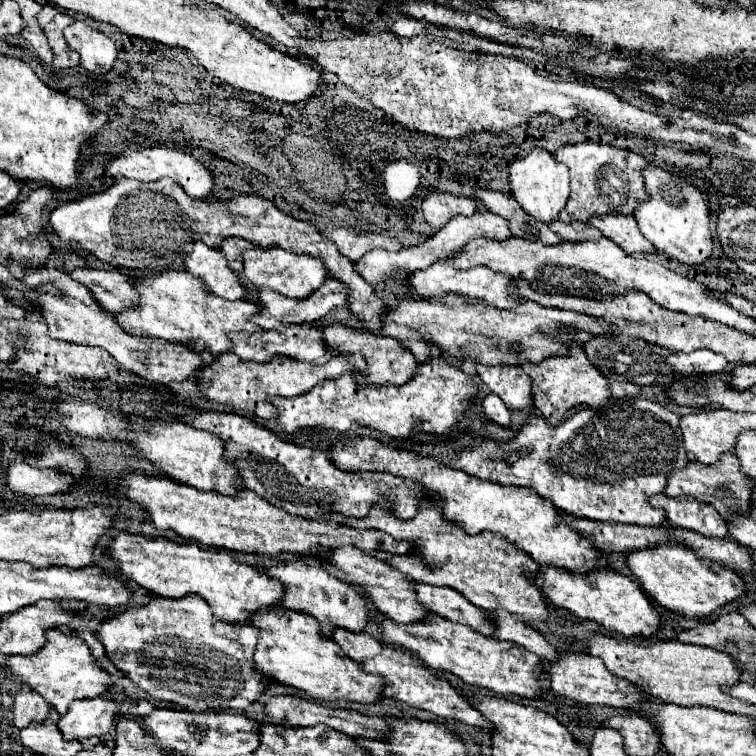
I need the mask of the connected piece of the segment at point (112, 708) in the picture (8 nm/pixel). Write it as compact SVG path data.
M96 696L92 700L72 702L66 716L60 718L60 732L64 740L82 740L90 736L102 736L110 732L116 720L122 716L122 708L116 700Z

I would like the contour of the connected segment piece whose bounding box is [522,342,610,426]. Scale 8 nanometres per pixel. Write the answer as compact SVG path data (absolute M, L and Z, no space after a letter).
M570 342L566 356L550 356L550 358L544 358L542 362L538 362L538 364L524 362L522 368L532 380L534 408L538 408L540 414L554 426L560 424L564 420L566 412L572 410L572 408L578 408L582 404L584 406L602 406L604 402L610 400L608 380L602 378L600 370L596 370L588 362L582 346L578 342Z

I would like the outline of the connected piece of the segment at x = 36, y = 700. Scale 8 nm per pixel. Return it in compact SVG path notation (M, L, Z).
M24 688L14 696L12 710L14 710L14 718L12 718L14 726L26 728L32 722L40 722L42 718L46 718L48 704L46 704L44 698L40 698L38 692Z

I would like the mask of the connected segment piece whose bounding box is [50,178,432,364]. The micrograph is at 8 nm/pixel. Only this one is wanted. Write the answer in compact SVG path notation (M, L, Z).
M120 178L114 186L110 186L104 192L90 194L90 196L84 196L84 198L76 200L76 202L68 202L68 204L58 206L50 214L50 224L52 224L54 232L60 236L60 240L78 242L84 250L92 252L102 262L108 262L110 266L118 266L118 268L130 268L130 270L134 270L134 268L136 270L148 270L148 272L168 270L168 268L174 266L174 262L182 260L188 254L188 250L192 250L196 240L202 240L208 248L218 248L220 242L228 236L244 238L244 240L248 240L248 242L252 242L254 246L260 246L260 248L278 246L278 248L284 248L284 250L294 252L294 254L308 254L308 256L320 258L320 260L324 260L324 268L328 272L328 278L340 280L348 288L350 312L360 320L360 328L364 332L396 338L408 352L414 354L416 362L420 362L420 364L426 364L432 356L430 348L428 348L428 342L420 332L416 332L412 328L406 328L406 326L398 326L398 324L384 324L386 302L374 294L374 288L360 274L356 274L354 264L338 252L334 242L324 238L310 222L300 222L300 220L294 220L288 214L280 212L266 198L244 196L242 194L242 196L236 196L236 198L230 198L230 200L224 200L224 202L222 200L196 200L196 198L190 198L182 190L182 186L172 178L162 178L162 180L156 180L152 184L142 184L138 180Z

